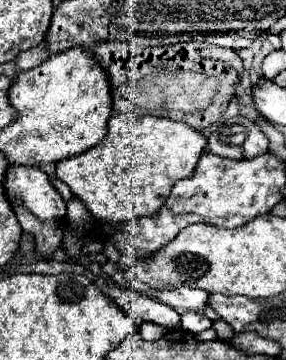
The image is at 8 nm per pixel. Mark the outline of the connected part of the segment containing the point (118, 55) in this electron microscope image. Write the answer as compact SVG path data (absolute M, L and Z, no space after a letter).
M99 41L93 47L89 47L89 51L99 61L99 65L109 77L115 113L135 109L135 115L169 117L175 121L185 121L187 125L199 131L203 131L205 127L213 125L219 117L223 117L235 93L235 87L243 75L243 61L237 55L237 51L215 47L209 43L179 43L171 47L139 47L129 41Z

